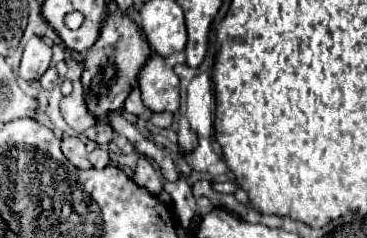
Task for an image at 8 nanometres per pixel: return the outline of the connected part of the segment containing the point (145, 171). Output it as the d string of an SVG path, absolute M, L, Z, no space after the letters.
M138 154L138 166L134 172L134 182L138 186L146 188L154 196L160 196L160 192L162 192L162 182L160 182L156 170L150 166L150 162L146 160L144 154Z

